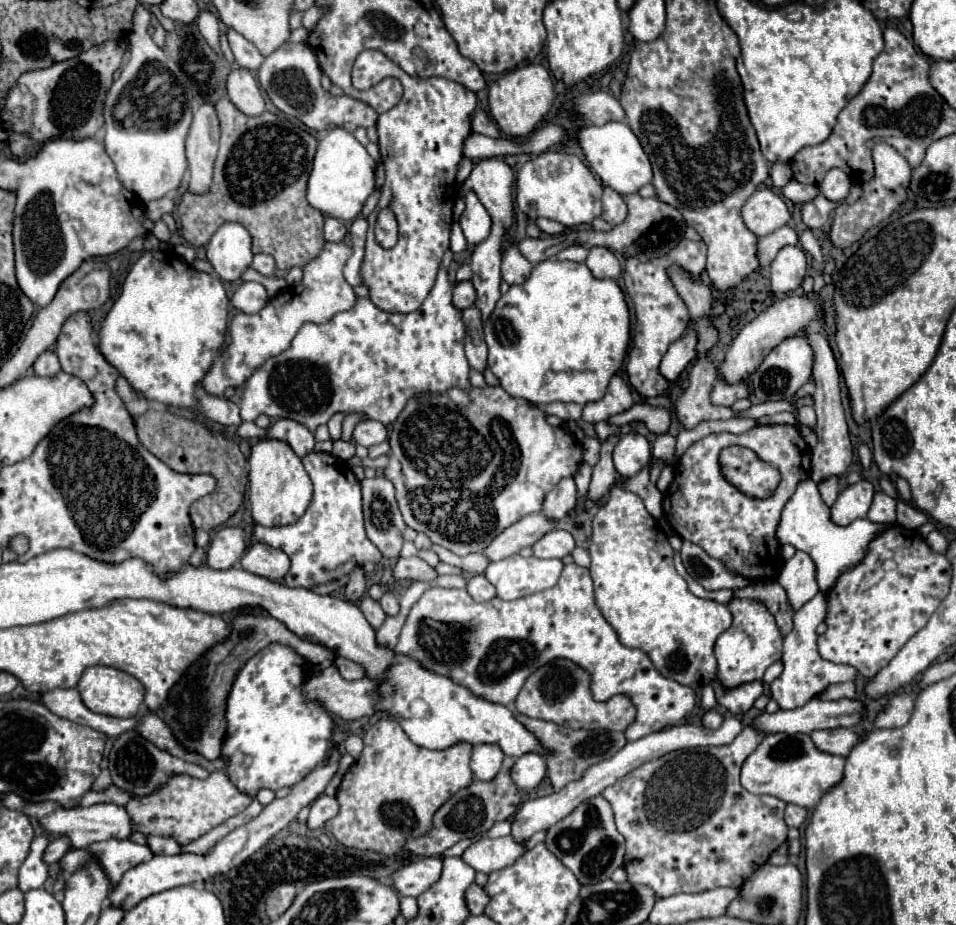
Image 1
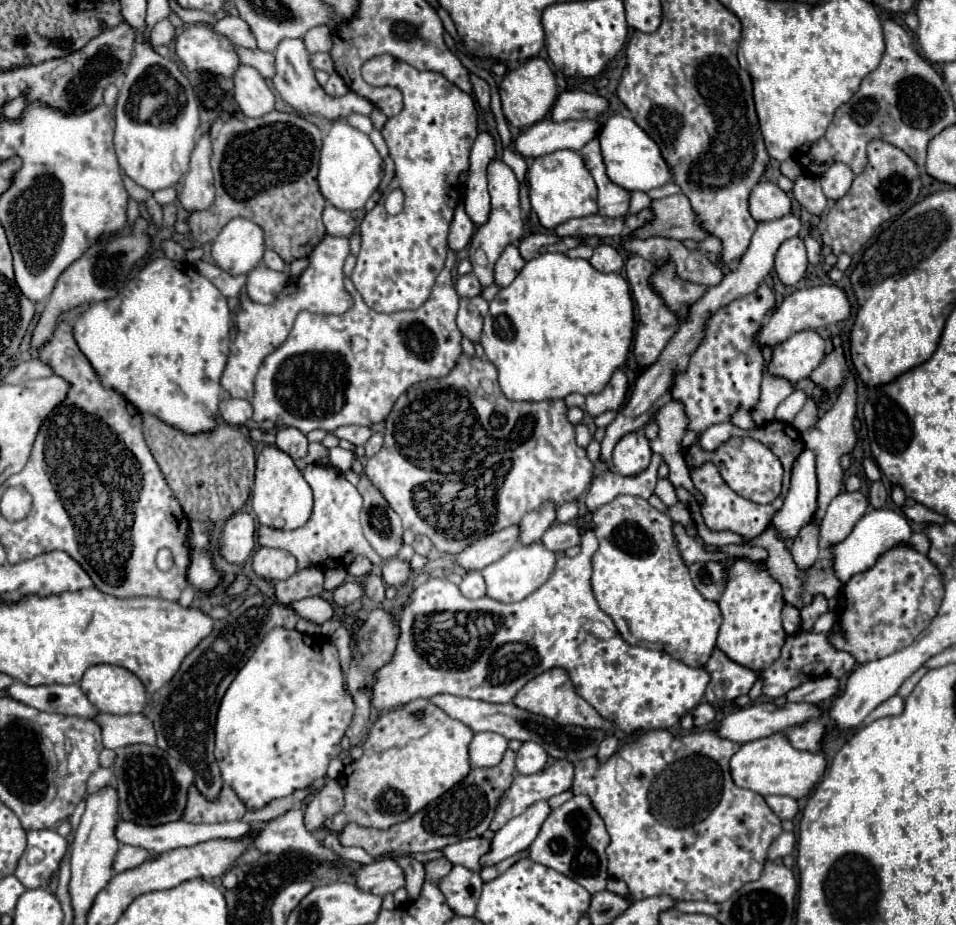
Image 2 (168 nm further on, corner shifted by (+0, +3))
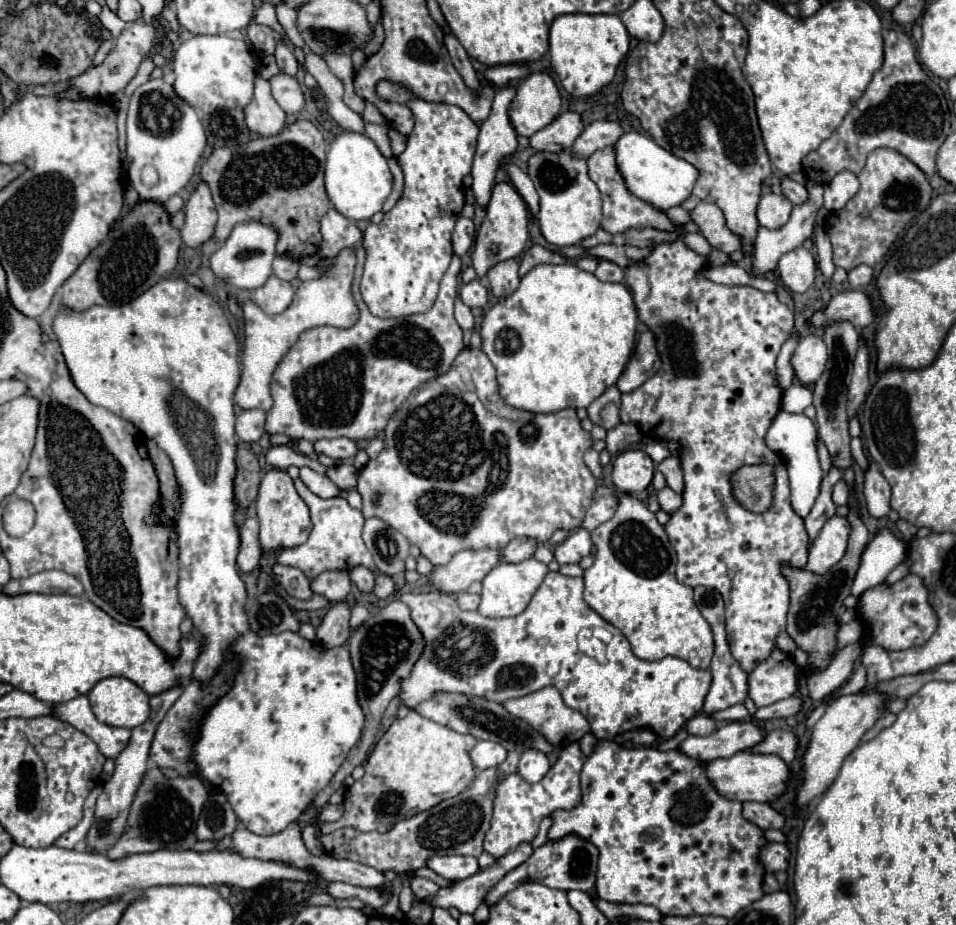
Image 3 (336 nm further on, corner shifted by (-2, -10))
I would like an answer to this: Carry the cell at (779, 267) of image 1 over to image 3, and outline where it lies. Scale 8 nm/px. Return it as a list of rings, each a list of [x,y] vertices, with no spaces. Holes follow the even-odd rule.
[[[800,246],[780,258],[778,270],[780,270],[780,280],[784,282],[784,286],[796,294],[802,294],[814,282],[816,260],[814,260],[812,252],[808,252],[806,248]]]

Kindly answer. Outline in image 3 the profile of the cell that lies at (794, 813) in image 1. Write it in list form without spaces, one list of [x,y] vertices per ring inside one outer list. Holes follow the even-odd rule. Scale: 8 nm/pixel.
[[[744,802],[744,812],[742,816],[750,822],[754,822],[756,826],[760,826],[762,830],[768,828],[784,828],[786,820],[780,812],[776,812],[770,804],[758,804],[758,802]]]

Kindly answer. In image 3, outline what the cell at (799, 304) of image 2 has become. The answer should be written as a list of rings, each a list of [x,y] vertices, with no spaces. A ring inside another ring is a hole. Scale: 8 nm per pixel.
[[[846,290],[830,298],[824,310],[818,310],[810,316],[814,328],[822,328],[834,322],[850,322],[856,330],[862,330],[874,320],[872,304],[862,290]]]

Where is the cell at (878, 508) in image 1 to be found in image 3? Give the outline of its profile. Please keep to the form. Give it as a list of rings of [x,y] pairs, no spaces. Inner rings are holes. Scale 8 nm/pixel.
[[[870,462],[870,468],[866,472],[864,498],[866,498],[866,508],[874,518],[888,516],[888,510],[890,510],[890,486],[882,478],[876,462]]]

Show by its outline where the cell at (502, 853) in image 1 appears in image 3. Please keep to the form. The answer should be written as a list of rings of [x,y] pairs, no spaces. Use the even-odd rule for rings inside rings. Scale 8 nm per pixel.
[[[438,856],[426,862],[438,876],[446,880],[462,880],[478,872],[478,860],[474,856]]]

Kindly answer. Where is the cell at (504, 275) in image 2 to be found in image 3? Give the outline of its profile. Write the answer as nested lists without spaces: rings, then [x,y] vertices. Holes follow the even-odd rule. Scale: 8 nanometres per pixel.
[[[506,260],[498,262],[488,270],[488,284],[490,290],[496,298],[508,298],[514,294],[514,290],[520,286],[520,276],[518,276],[518,262],[516,260]]]

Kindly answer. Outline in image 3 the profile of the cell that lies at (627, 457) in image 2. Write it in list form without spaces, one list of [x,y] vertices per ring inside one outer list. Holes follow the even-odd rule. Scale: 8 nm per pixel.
[[[626,450],[614,460],[612,482],[614,486],[624,492],[638,496],[646,492],[654,476],[654,462],[642,450]]]

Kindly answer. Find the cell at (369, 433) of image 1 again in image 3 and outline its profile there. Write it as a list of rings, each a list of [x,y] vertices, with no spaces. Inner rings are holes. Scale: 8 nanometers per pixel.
[[[334,438],[334,440],[318,440],[314,444],[318,454],[326,454],[330,458],[338,458],[338,460],[346,460],[346,458],[354,458],[358,454],[358,446],[348,440],[348,438]]]

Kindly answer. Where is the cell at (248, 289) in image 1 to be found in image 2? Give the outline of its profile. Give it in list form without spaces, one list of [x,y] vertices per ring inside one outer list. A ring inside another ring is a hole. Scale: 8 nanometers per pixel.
[[[260,265],[248,273],[246,291],[250,299],[256,303],[272,303],[274,297],[286,287],[286,283],[288,283],[286,273],[272,271],[266,265]]]

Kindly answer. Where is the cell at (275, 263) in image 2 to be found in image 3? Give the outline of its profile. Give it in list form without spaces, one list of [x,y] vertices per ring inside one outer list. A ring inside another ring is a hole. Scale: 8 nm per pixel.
[[[276,258],[274,264],[272,264],[272,272],[274,276],[282,278],[282,280],[294,280],[296,278],[296,272],[298,272],[298,262],[294,260],[288,260],[288,258]]]

